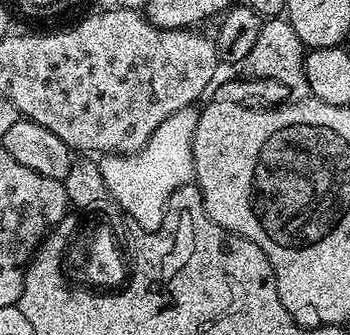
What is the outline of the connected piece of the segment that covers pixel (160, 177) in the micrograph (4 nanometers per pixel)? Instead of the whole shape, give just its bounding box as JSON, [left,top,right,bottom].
[100,107,198,232]

